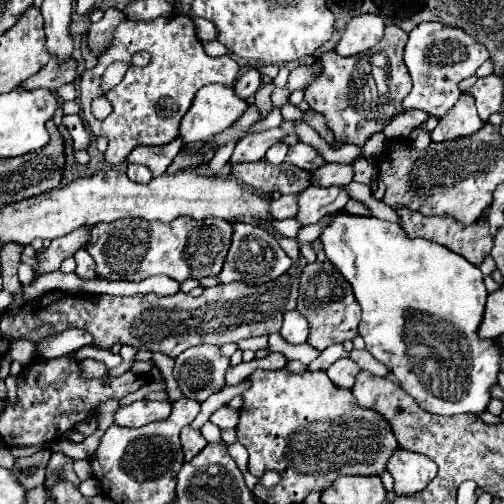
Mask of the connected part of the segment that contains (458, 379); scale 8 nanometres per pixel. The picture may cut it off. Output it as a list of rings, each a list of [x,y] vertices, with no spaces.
[[[338,211],[320,235],[326,259],[348,279],[354,297],[362,307],[360,335],[372,357],[384,363],[396,375],[400,389],[404,389],[424,411],[434,415],[482,413],[490,401],[490,387],[496,383],[500,371],[500,351],[486,339],[480,341],[476,329],[480,325],[486,287],[482,271],[468,263],[462,255],[440,247],[434,241],[412,239],[404,235],[398,223],[382,221],[378,217],[360,217]]]

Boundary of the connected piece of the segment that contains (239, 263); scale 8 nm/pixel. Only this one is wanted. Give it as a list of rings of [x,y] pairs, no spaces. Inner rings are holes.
[[[230,219],[232,227],[232,243],[228,249],[228,255],[224,259],[224,267],[220,275],[216,277],[218,283],[234,283],[244,281],[248,285],[260,285],[266,281],[272,281],[288,271],[292,265],[290,257],[280,249],[280,245],[274,241],[270,233],[266,233],[260,227],[254,227],[250,223],[240,223],[240,219]]]

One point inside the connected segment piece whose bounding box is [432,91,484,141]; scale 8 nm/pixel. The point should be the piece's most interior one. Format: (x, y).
(463, 120)

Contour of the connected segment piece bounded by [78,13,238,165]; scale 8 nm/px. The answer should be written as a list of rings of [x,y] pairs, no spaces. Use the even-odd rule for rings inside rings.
[[[174,13],[174,15],[168,15],[168,17],[160,17],[160,19],[150,19],[150,21],[132,21],[132,19],[122,21],[112,33],[110,47],[98,55],[96,67],[94,69],[84,69],[84,73],[80,75],[78,91],[80,91],[82,113],[84,113],[84,119],[90,125],[90,131],[96,137],[106,137],[108,139],[108,149],[104,153],[104,159],[112,165],[118,165],[138,145],[166,145],[172,139],[176,139],[180,119],[184,117],[184,113],[192,105],[192,99],[194,99],[196,91],[202,89],[204,85],[210,85],[210,83],[222,83],[222,85],[232,87],[236,83],[236,77],[238,77],[238,63],[230,55],[222,55],[222,57],[206,55],[200,39],[196,35],[194,21],[188,15]],[[138,51],[150,51],[152,53],[152,63],[146,65],[146,67],[132,65],[132,55],[138,53]],[[114,61],[128,63],[130,67],[128,67],[124,79],[114,89],[102,91],[102,75],[104,75],[106,67],[112,65]],[[98,97],[106,97],[112,103],[112,113],[104,121],[94,119],[94,115],[90,111],[90,103]]]

